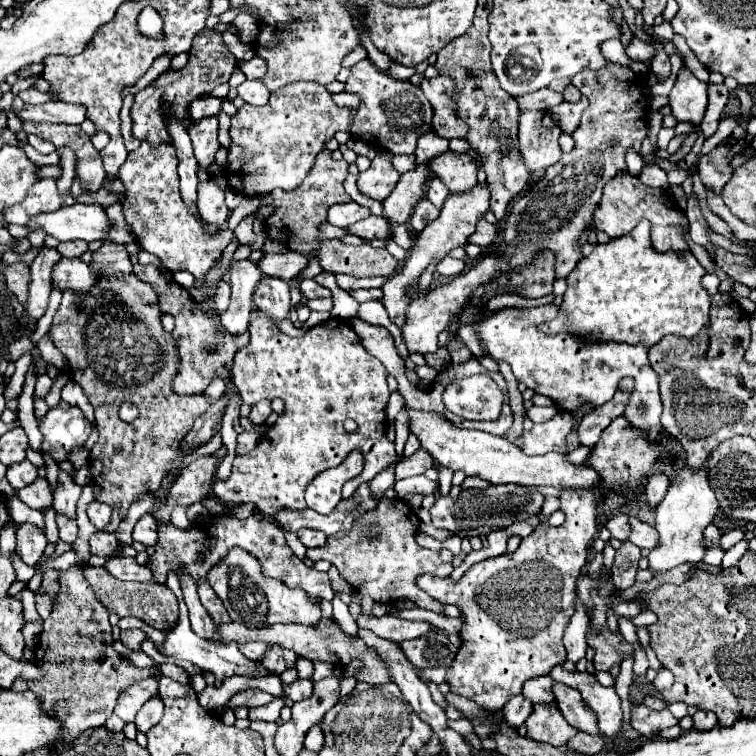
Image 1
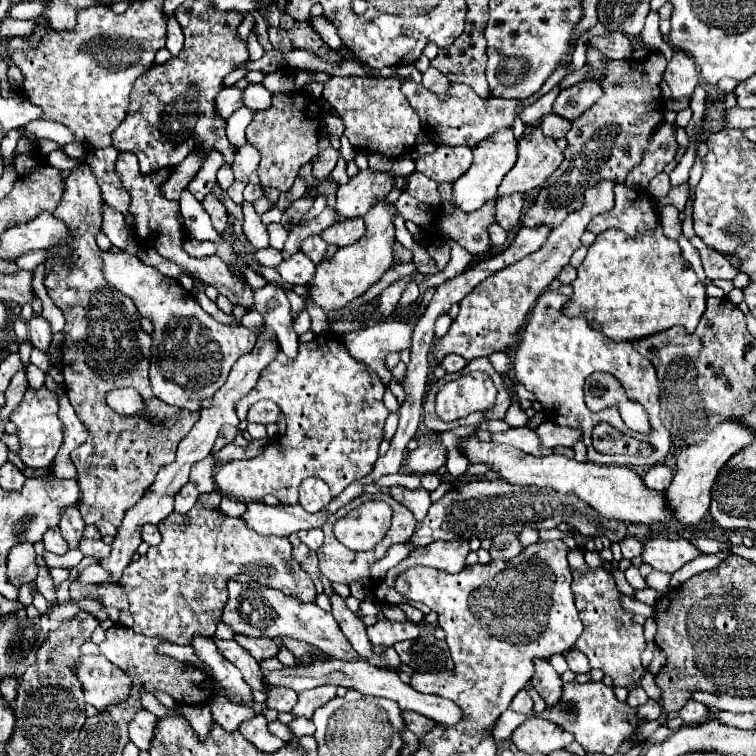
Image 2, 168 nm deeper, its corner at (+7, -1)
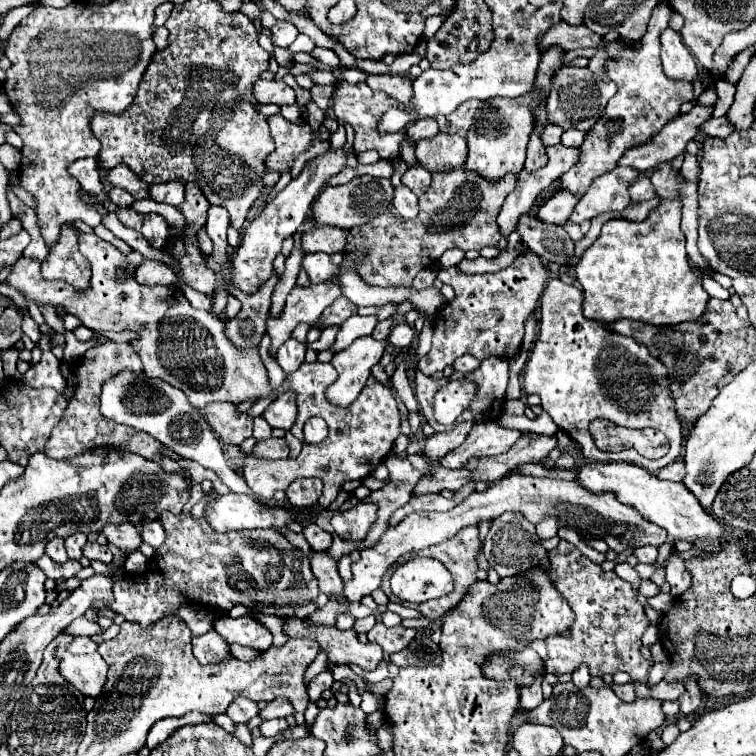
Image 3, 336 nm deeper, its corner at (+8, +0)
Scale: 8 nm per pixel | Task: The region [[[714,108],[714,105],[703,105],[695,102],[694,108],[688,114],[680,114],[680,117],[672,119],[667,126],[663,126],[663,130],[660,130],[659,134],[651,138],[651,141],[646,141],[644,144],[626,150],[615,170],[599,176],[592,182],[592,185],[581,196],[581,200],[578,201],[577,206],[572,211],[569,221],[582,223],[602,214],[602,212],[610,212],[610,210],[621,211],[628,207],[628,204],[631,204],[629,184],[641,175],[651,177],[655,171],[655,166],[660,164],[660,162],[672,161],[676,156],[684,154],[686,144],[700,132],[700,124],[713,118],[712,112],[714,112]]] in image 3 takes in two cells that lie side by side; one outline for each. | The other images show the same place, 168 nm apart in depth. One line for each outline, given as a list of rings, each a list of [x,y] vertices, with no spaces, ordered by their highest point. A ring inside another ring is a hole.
[[[695,102],[688,114],[680,114],[680,117],[672,119],[651,141],[626,150],[617,166],[647,171],[655,169],[660,162],[674,160],[676,156],[684,154],[686,144],[700,132],[700,124],[713,118],[714,108],[714,105]]]
[[[617,166],[615,170],[596,178],[587,192],[581,196],[572,211],[569,221],[582,223],[610,210],[621,211],[631,204],[629,184],[641,175],[651,177],[655,169],[639,171],[629,167]]]

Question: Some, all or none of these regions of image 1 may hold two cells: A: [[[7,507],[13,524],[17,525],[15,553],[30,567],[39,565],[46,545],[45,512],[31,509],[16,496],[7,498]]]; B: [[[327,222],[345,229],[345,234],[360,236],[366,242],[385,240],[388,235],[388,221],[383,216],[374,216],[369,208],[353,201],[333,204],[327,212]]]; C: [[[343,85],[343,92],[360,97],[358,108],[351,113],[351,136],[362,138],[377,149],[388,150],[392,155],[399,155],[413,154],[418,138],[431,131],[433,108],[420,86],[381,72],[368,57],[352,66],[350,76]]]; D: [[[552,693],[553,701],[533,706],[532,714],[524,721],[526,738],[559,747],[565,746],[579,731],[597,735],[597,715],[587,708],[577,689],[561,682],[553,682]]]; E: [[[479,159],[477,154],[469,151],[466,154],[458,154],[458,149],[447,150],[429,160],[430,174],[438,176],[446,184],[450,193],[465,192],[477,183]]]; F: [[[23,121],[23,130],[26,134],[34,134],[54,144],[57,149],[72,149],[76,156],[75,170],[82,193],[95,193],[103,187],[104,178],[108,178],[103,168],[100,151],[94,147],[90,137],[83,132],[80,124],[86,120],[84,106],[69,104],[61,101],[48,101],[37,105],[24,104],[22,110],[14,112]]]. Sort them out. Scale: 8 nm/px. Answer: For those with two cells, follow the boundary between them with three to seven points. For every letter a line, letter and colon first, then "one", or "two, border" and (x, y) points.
A: two, border (17, 525), (23, 522), (32, 522), (44, 531)
B: two, border (371, 214), (351, 223), (345, 229)
C: one
D: two, border (553, 701), (563, 717), (579, 730)
E: one
F: two, border (23, 121), (51, 122), (79, 125)

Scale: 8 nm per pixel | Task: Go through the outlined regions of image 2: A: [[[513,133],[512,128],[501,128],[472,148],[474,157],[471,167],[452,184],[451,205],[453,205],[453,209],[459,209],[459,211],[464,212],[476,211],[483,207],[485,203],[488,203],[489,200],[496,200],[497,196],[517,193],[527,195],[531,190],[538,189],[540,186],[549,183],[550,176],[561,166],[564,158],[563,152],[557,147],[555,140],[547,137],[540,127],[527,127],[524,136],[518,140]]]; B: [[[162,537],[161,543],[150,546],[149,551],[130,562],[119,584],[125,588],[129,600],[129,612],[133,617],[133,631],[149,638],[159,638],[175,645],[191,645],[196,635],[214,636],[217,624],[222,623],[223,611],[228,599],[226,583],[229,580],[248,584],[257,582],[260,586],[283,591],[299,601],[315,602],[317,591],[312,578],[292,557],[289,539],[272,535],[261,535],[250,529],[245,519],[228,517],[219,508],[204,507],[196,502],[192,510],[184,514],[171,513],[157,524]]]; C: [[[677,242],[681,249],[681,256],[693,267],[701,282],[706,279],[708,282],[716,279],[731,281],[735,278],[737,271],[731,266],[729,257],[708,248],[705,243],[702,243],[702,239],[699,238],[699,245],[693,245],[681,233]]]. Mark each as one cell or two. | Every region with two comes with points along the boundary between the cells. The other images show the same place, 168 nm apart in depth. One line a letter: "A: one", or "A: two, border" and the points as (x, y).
A: two, border (518, 140), (515, 161), (498, 184), (498, 195)
B: one
C: two, border (693, 245), (700, 262), (707, 278)

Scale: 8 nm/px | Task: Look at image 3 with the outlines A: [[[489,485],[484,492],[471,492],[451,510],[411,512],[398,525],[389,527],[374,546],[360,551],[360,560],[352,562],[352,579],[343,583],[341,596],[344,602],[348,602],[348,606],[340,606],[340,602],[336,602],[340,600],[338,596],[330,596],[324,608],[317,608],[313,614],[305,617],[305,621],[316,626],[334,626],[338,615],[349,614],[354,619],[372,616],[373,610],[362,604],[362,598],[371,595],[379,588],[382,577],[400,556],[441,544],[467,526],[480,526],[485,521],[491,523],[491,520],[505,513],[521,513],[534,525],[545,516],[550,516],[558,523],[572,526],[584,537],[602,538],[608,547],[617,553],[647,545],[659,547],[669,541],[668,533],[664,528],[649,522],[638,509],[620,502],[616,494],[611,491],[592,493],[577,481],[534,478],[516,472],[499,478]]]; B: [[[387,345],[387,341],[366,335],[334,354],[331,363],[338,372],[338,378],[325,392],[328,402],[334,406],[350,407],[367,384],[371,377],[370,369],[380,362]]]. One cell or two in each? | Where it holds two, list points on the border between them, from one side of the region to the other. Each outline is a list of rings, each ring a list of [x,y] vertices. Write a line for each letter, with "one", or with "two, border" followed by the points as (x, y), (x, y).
A: one
B: one

